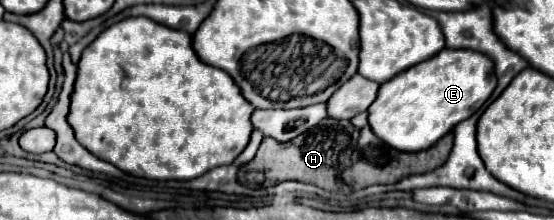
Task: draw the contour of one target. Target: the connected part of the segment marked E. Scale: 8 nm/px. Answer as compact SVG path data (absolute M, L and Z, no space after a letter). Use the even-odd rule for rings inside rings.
M443 49L379 87L379 95L369 107L369 127L397 151L423 151L453 131L457 123L469 119L491 97L495 85L495 67L487 55L469 49Z

